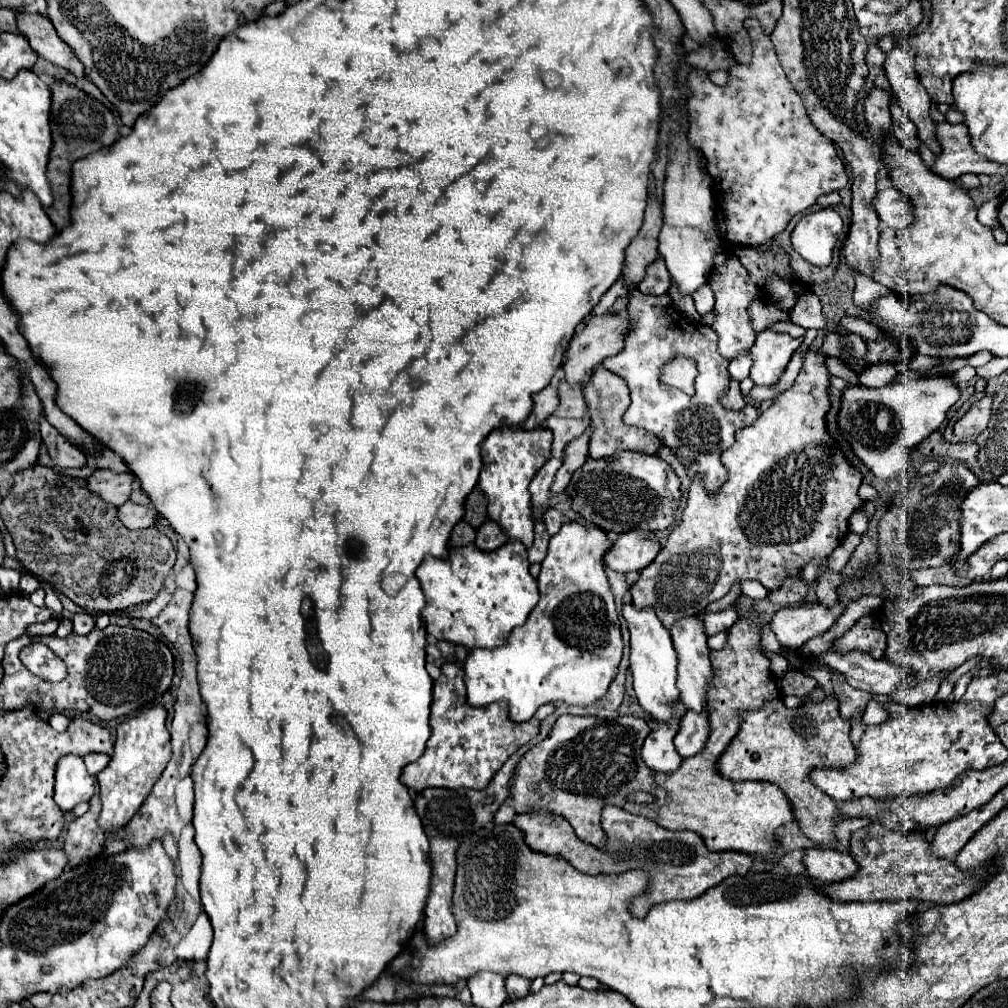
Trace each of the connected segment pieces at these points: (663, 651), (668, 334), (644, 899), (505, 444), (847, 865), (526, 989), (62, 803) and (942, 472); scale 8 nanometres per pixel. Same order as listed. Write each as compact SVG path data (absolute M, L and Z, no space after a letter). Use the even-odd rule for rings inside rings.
M624 604L622 616L628 624L630 632L630 670L634 678L634 692L640 706L658 720L668 720L672 716L672 704L678 700L680 692L676 688L676 652L670 640L670 632L658 620L654 608L634 608L632 604Z
M640 292L630 294L628 316L634 322L634 330L626 336L624 350L618 356L606 358L602 366L616 376L624 378L632 404L624 414L624 422L628 426L644 428L658 436L664 446L668 446L678 458L688 460L686 466L688 478L694 480L700 476L706 492L714 496L718 488L726 482L726 468L720 462L720 454L732 446L734 434L740 428L754 424L758 418L758 410L754 412L734 412L720 404L720 398L726 394L730 384L728 360L718 352L718 336L710 326L688 320L682 312L674 310L672 298L668 294L662 296L646 296ZM660 322L668 322L660 330ZM674 356L690 356L696 360L698 376L696 376L696 394L688 396L682 390L664 386L660 382L660 370Z
M606 806L602 810L602 830L606 834L606 844L602 848L580 840L566 818L544 810L516 814L512 824L520 828L520 832L524 834L524 842L534 848L534 852L562 856L584 874L622 874L628 870L646 872L650 882L648 890L642 896L630 900L630 914L634 918L646 916L646 912L660 902L698 898L708 888L720 884L724 878L734 874L746 874L752 866L752 856L740 852L710 852L704 840L694 832L672 832L660 828L644 816L634 816L616 806Z
M498 428L486 436L480 444L482 454L482 470L480 470L478 486L466 498L466 514L464 520L478 528L490 516L496 520L510 536L510 540L520 540L526 548L530 548L534 540L534 520L532 520L532 496L530 496L530 482L534 474L550 460L552 450L552 432L548 428L534 428L534 430L510 430ZM488 504L488 514L486 514Z
M824 848L806 850L802 856L802 864L808 876L818 882L840 882L844 878L850 878L858 870L858 864L850 854Z
M508 976L506 978L506 992L510 1000L520 1000L522 996L530 994L530 980L522 976Z
M62 756L54 772L54 800L60 810L72 810L80 802L88 802L94 794L94 778L88 774L80 756Z
M944 464L932 474L914 476L908 484L914 486L904 486L900 500L892 504L878 522L878 542L884 562L882 584L888 590L890 600L910 596L910 592L916 590L908 572L900 568L902 560L906 560L910 568L928 568L952 562L960 552L958 506L962 504L966 490L978 484L978 478L966 464Z

